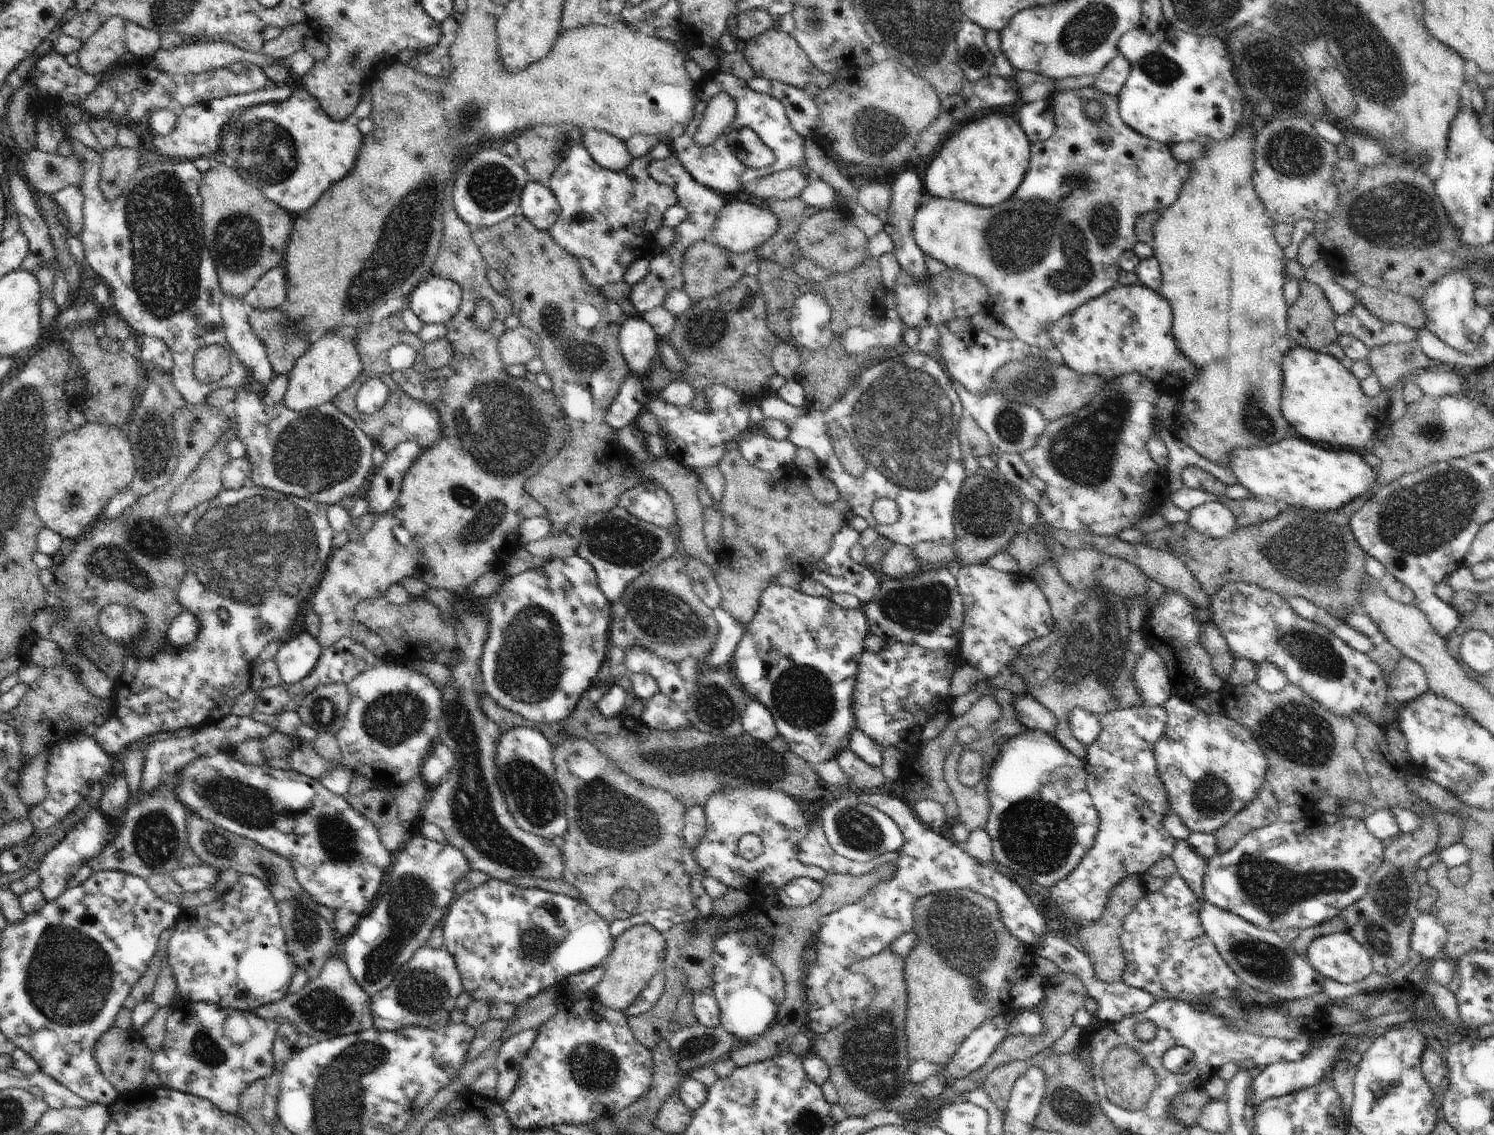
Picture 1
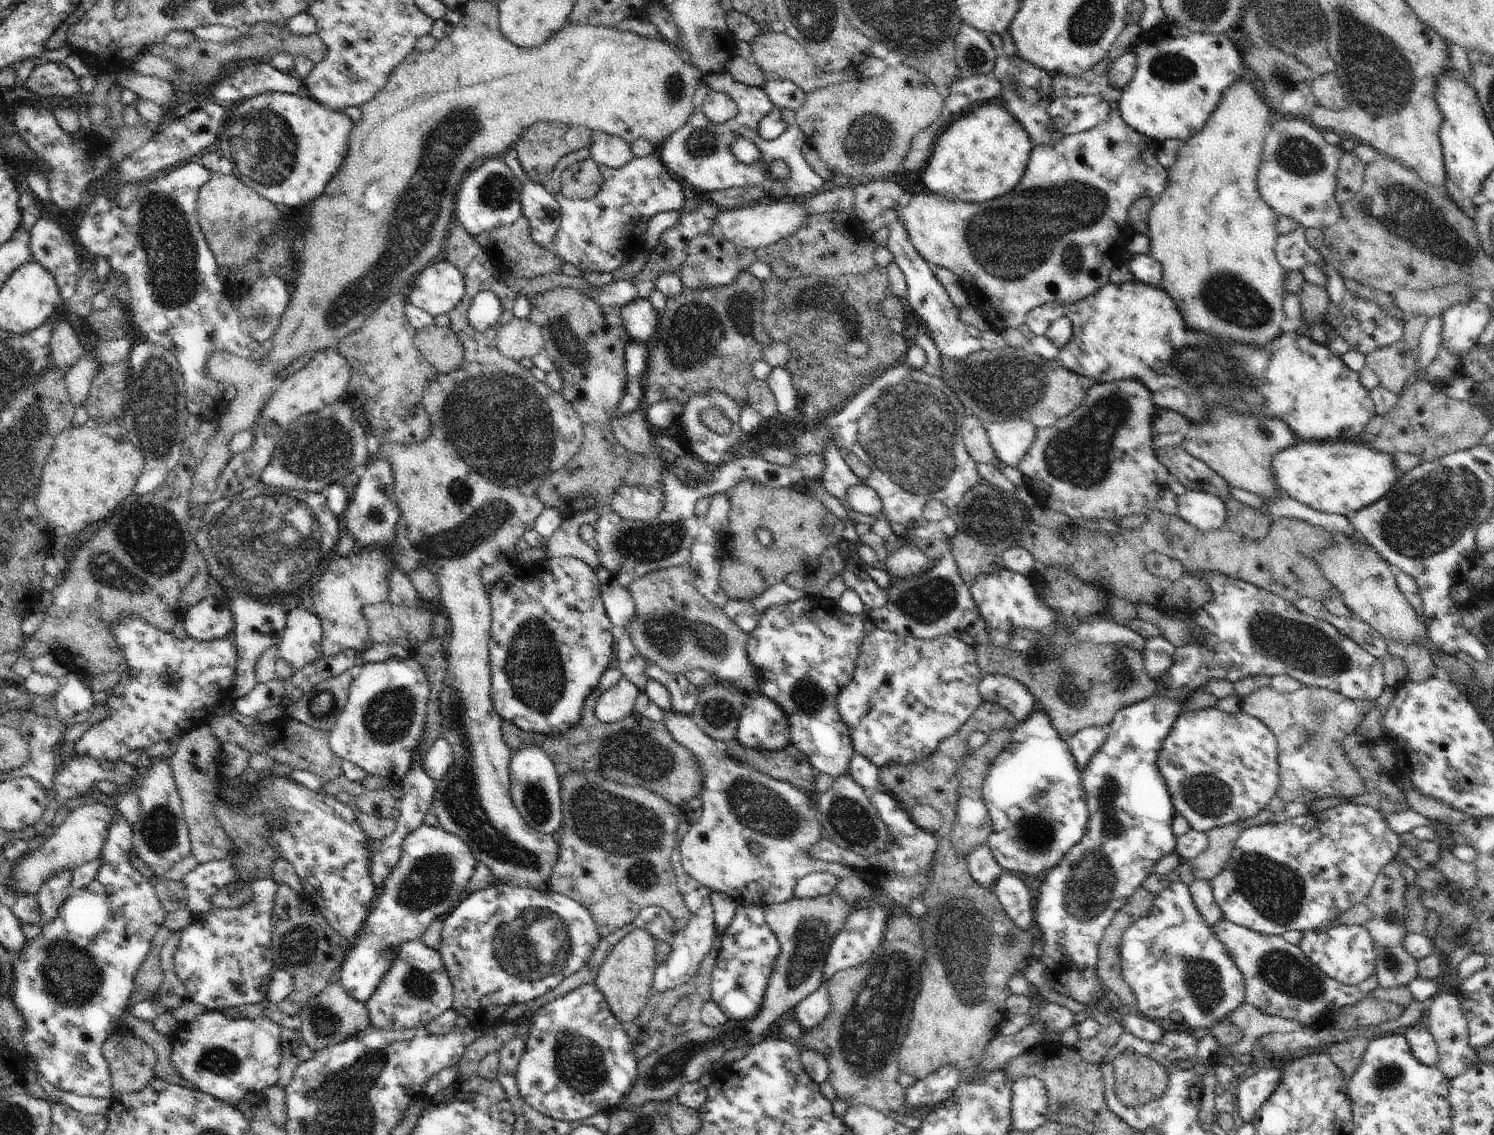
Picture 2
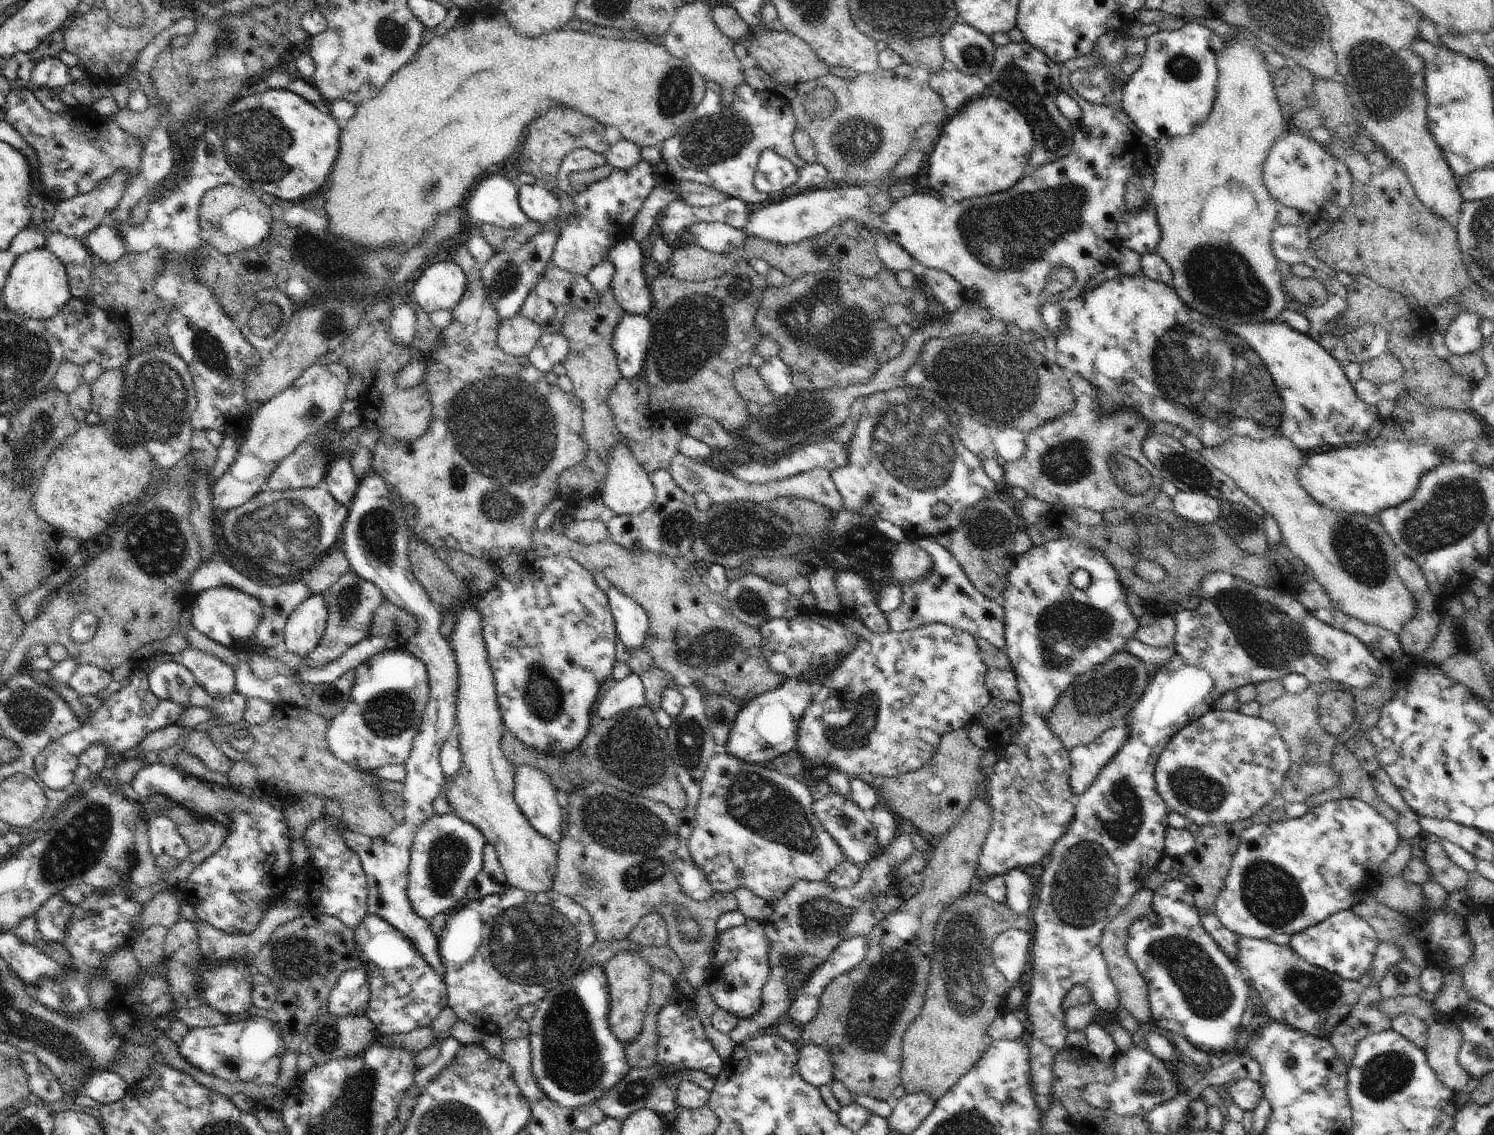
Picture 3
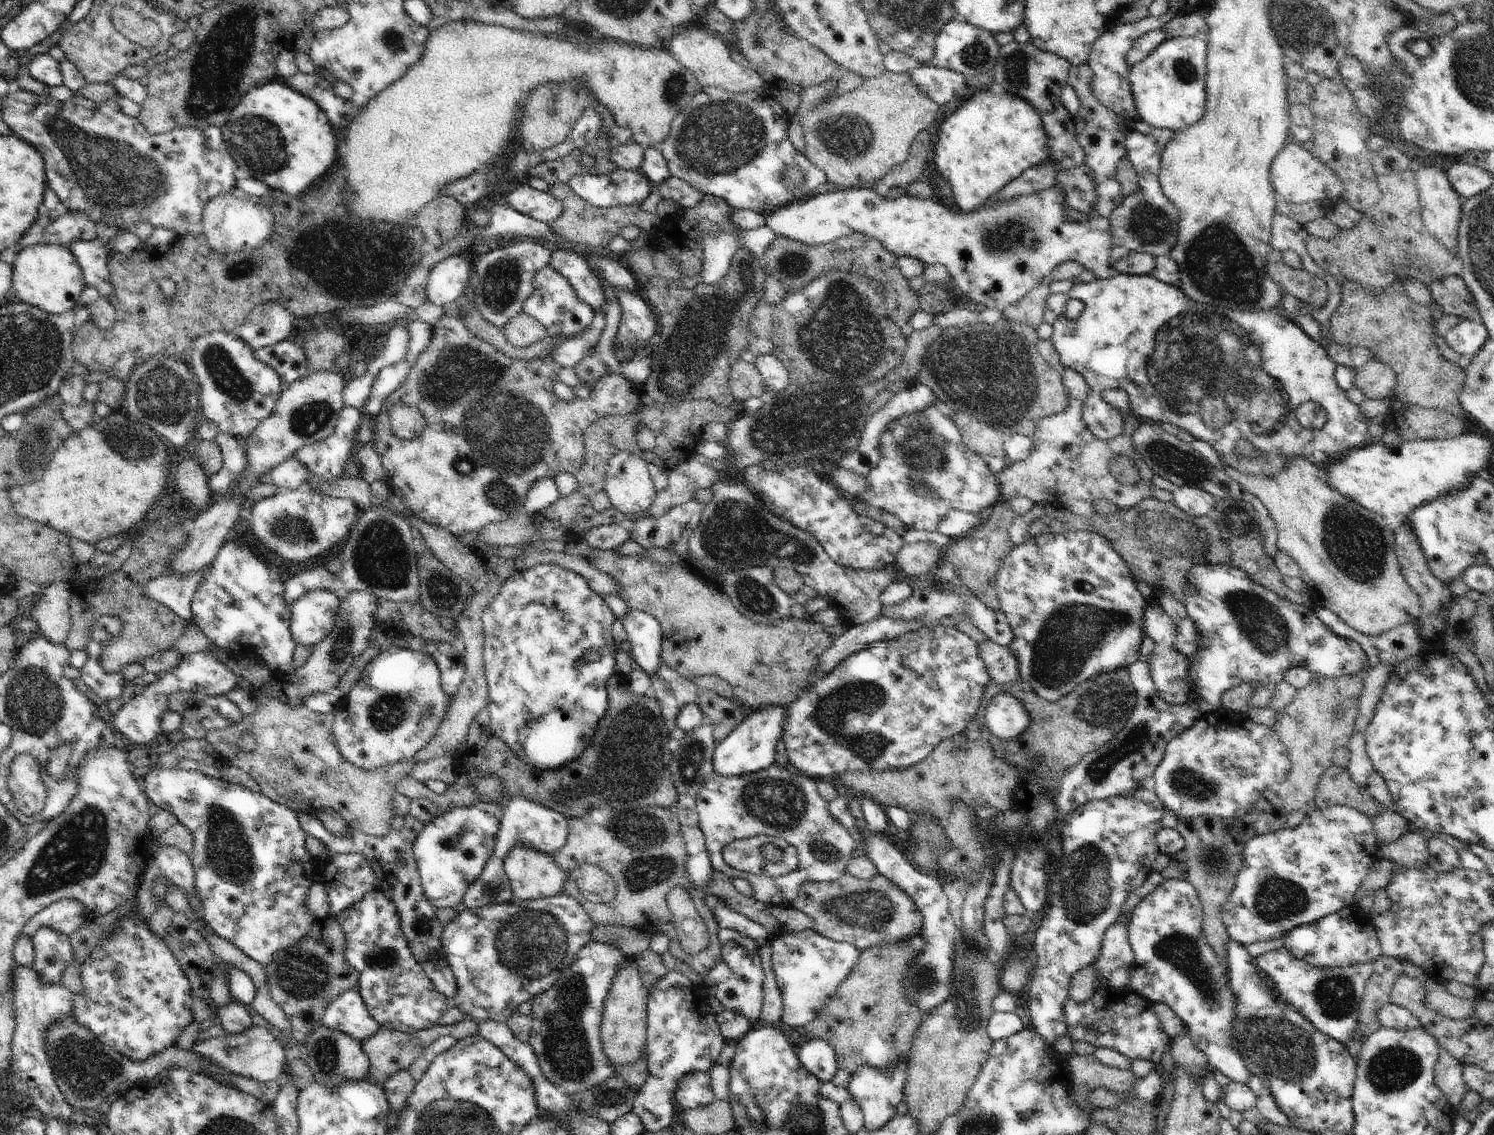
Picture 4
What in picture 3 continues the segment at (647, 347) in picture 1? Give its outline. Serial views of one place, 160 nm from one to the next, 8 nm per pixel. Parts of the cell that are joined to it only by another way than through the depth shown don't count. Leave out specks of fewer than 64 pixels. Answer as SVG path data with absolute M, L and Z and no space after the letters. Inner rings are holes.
M630 236L624 237L618 244L615 244L612 251L612 261L616 272L609 288L613 289L614 298L618 300L624 313L634 314L634 316L647 316L652 310L652 292L645 284L642 272L643 254L643 244L636 242Z

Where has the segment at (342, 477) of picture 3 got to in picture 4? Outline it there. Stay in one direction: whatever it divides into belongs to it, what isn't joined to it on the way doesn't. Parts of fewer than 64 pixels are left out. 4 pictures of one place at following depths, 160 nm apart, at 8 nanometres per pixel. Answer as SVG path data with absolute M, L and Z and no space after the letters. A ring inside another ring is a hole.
M345 406L341 410L334 432L325 441L304 445L292 457L323 481L343 477L348 457L358 446L354 435L361 422L366 420L361 409Z

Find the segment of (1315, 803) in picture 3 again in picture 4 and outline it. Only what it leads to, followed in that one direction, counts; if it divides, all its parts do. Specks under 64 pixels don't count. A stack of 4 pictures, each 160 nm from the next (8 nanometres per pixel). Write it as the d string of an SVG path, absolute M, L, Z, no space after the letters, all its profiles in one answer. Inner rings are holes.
M1334 764L1322 773L1314 802L1322 810L1336 805L1354 807L1370 818L1378 812L1380 806L1367 787L1360 786L1350 776L1348 769Z

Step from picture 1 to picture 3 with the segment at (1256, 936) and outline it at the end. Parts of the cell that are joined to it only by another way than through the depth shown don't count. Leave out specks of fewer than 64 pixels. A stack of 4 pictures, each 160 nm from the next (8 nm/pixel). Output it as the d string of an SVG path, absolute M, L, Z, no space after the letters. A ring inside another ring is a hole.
M1237 933L1234 936L1238 942L1235 962L1245 973L1256 1002L1264 1006L1267 1017L1324 1039L1329 1039L1332 1030L1352 1013L1362 992L1368 986L1379 984L1386 970L1402 959L1402 950L1394 942L1380 942L1370 972L1366 972L1360 980L1349 981L1309 964L1295 954L1288 944L1278 945L1269 939L1256 939Z

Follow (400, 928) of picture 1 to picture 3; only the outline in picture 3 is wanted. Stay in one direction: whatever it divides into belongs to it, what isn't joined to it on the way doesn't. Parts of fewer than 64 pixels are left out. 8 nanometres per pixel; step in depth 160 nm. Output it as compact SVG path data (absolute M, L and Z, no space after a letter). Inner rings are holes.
M454 812L433 815L414 836L410 850L406 896L414 912L429 921L446 910L452 912L457 909L465 901L468 888L482 870L486 846L484 834L480 834L480 830L470 822L454 816ZM364 966L346 970L338 978L336 987L329 996L328 1010L334 1016L363 1016L370 1002L370 976Z

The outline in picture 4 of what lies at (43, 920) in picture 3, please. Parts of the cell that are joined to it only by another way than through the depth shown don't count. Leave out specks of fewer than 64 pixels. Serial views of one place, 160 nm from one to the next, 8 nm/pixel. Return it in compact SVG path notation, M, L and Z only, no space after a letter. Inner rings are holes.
M38 929L31 938L35 959L31 968L42 985L58 985L62 973L72 962L72 946L69 936L54 932L50 929Z

